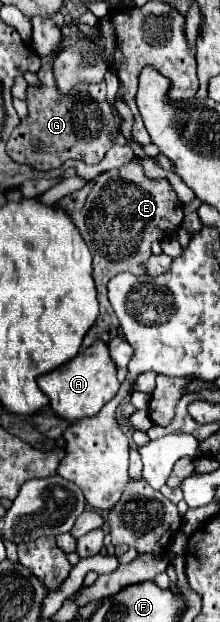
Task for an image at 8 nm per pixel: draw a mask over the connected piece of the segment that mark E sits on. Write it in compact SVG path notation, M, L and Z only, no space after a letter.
M135 158L117 170L97 176L81 190L63 196L55 208L69 214L93 254L93 280L97 286L99 316L83 338L83 350L95 340L111 342L117 336L119 322L107 298L107 282L119 272L133 272L137 276L145 274L143 262L151 256L151 244L173 236L183 222L181 200L169 180L149 180L143 174L141 160Z

